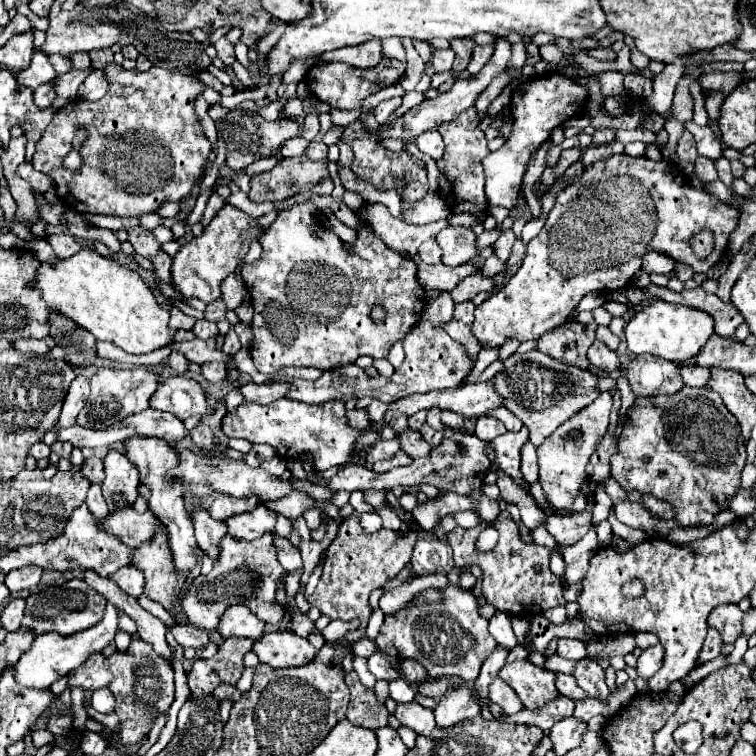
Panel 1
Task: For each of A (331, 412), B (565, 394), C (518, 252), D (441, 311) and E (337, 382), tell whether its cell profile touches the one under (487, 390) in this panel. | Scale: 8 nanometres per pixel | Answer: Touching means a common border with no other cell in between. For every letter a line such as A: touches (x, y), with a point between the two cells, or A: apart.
A: apart
B: touches (498, 391)
C: apart
D: apart
E: touches (426, 392)

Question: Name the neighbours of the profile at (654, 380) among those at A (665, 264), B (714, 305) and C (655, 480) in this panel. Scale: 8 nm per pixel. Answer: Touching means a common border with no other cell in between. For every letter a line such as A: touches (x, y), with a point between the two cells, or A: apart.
A: apart
B: apart
C: touches (661, 394)

